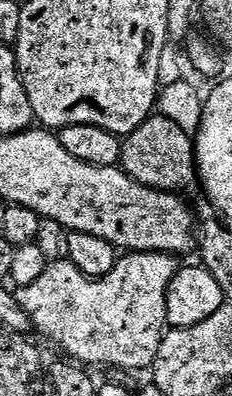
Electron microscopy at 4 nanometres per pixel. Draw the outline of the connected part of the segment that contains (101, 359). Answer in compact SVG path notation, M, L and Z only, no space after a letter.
M128 251L117 260L114 271L110 271L110 275L106 275L105 277L87 277L86 275L82 275L82 271L78 271L78 267L74 267L69 260L53 261L46 266L39 279L34 280L34 283L31 283L29 286L22 286L18 289L18 298L21 307L32 320L33 326L35 326L37 330L41 329L54 344L61 345L61 347L69 353L69 355L67 355L69 358L75 359L77 362L83 363L88 367L91 367L90 365L113 365L116 369L147 370L152 366L154 359L158 355L158 347L162 343L166 326L168 325L167 291L178 268L178 262L176 261L177 258L170 253Z

